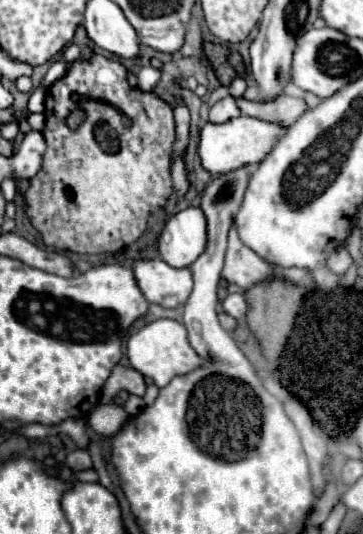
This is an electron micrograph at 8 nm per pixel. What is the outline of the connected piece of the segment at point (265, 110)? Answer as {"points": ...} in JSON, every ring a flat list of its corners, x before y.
{"points":[[293,96,277,98,277,102,269,102,269,106,261,106,261,102,249,102,241,98,237,100,237,104,243,116,255,116,255,118,273,122,283,130,287,130,303,112,309,110,303,98,293,98]]}

